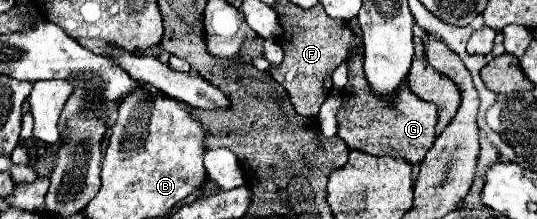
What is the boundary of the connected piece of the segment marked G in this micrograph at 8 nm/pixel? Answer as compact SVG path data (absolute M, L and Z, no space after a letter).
M351 51L347 65L349 65L349 83L343 91L339 91L343 103L337 111L337 127L339 127L337 135L349 145L349 149L359 149L371 155L403 157L413 165L421 163L435 141L437 107L413 95L405 79L401 83L401 93L397 93L397 105L389 109L389 105L385 105L381 97L373 97L373 91L369 89L369 83L365 81L363 53Z

